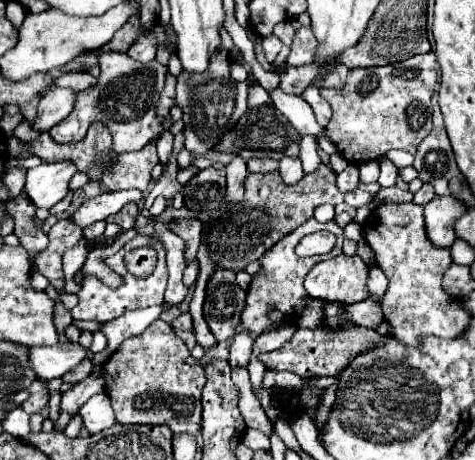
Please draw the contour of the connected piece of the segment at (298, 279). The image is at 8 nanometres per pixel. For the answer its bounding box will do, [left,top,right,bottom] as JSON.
[241,219,343,337]

